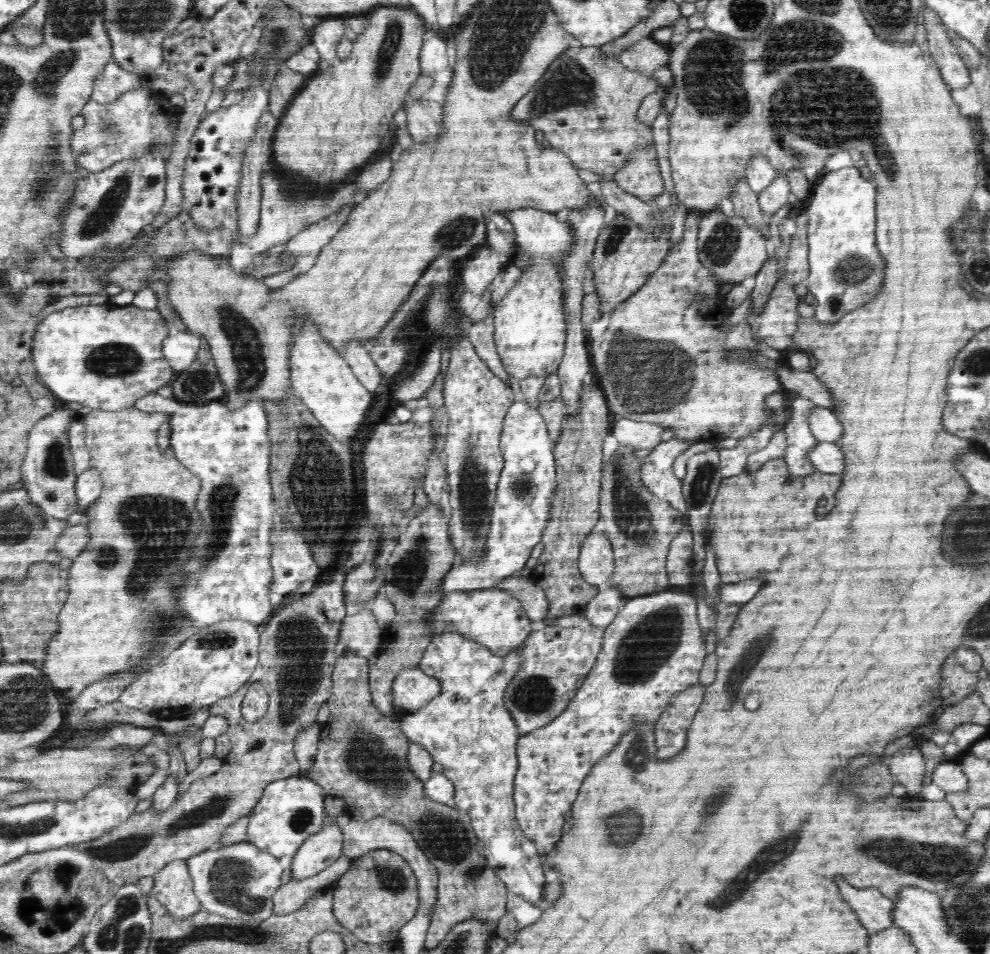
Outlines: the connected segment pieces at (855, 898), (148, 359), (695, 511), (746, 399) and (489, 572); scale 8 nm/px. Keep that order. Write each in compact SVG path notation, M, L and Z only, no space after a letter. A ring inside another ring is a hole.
M844 877L836 878L836 885L844 903L855 912L860 924L870 934L895 926L892 920L894 900L883 896L877 888L856 888L846 883Z
M106 302L64 308L37 324L30 359L40 382L57 400L118 412L134 407L136 400L156 393L156 388L173 385L176 372L162 352L168 325L157 308L146 310L133 304L117 306Z
M715 448L703 454L696 454L687 460L686 476L682 479L682 494L685 500L685 514L688 524L692 526L692 534L694 534L694 556L692 556L692 568L694 570L704 568L704 558L706 558L706 550L704 550L704 536L702 536L702 528L706 524L706 516L710 512L712 500L716 496L716 492L720 488L723 479L723 473L720 468L720 452Z
M720 209L708 214L697 210L687 212L679 245L667 254L660 268L636 294L614 308L605 332L589 340L592 371L615 418L672 429L676 440L704 440L714 445L724 438L740 440L767 426L773 410L766 406L766 398L783 391L781 382L773 370L762 370L747 358L725 360L728 349L759 352L755 349L752 329L745 320L728 330L726 320L733 309L726 307L724 296L729 287L756 276L768 260L770 251L768 238L760 230L748 226L741 216L728 218ZM700 294L717 296L715 305L709 309L702 304L698 298Z
M519 395L506 414L499 448L504 466L497 484L496 498L492 508L492 518L486 553L476 560L462 560L460 566L450 567L442 580L440 591L449 592L474 589L494 589L504 578L516 577L528 558L532 548L541 542L547 528L552 508L552 496L556 490L555 445L548 434L544 419L533 400Z

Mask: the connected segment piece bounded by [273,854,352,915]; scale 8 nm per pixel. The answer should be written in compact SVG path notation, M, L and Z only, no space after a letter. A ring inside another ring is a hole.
M344 854L326 870L302 881L281 885L273 897L273 914L286 915L298 910L310 898L335 885L350 870L352 859Z

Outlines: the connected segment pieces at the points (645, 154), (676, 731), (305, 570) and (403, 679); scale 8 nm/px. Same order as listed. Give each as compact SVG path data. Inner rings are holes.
M655 145L632 152L613 179L618 187L628 194L635 195L646 203L652 203L656 196L663 193L664 188Z
M701 681L696 686L672 696L662 716L655 724L656 757L658 759L676 756L686 744L687 730L702 704L705 688Z
M292 526L276 532L272 530L272 568L274 582L270 584L271 603L275 609L286 600L288 594L298 590L298 586L314 576L318 576L318 566L312 560L312 552L302 536L294 534Z
M419 667L403 671L392 686L394 708L403 715L424 708L440 694L440 681L424 673Z

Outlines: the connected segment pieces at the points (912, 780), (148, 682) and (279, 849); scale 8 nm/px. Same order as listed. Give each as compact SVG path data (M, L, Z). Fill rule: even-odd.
M914 746L901 748L895 752L889 767L895 781L907 788L907 794L920 798L922 780L926 776L925 764L924 755Z
M242 620L218 622L193 634L162 660L163 664L140 673L119 696L119 701L159 719L179 718L209 708L216 700L234 694L258 667L258 626Z
M300 774L276 779L276 782L266 785L260 802L249 814L246 840L276 858L293 857L305 840L326 826L325 797L319 784Z

